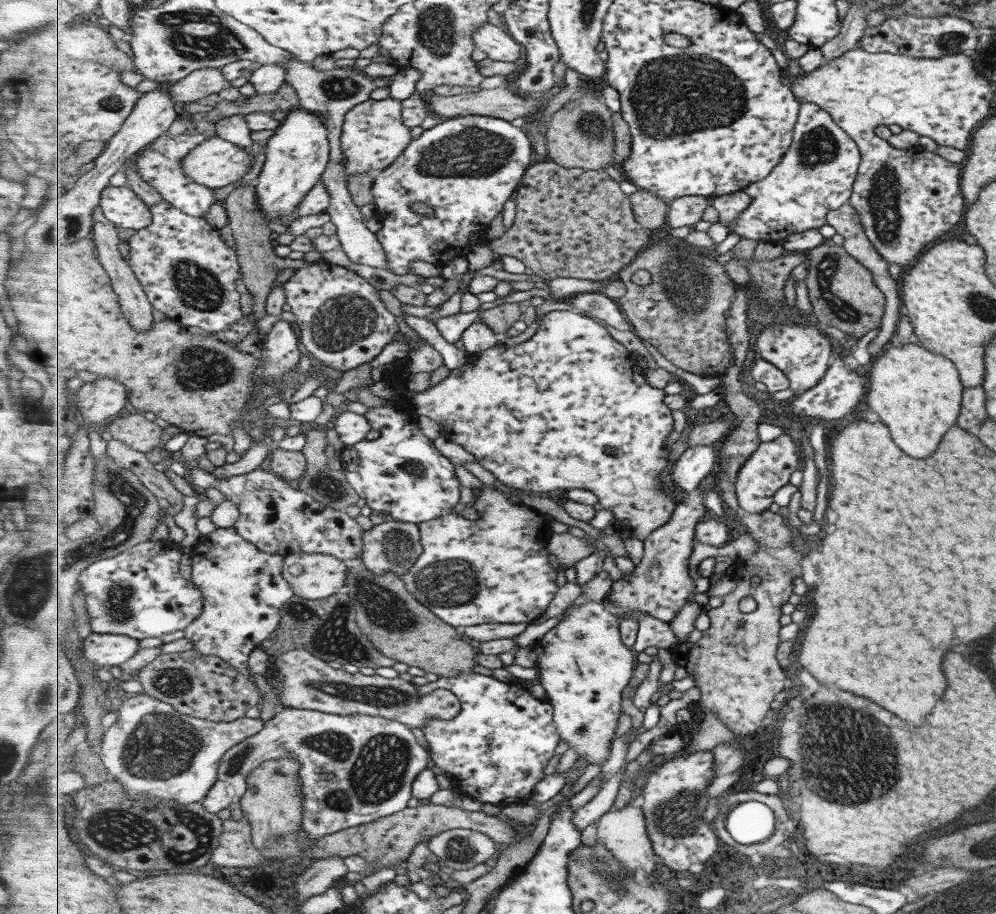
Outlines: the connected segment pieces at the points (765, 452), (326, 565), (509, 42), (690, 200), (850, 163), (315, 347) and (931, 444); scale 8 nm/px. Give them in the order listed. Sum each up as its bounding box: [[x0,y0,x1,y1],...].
[[738,435,804,513],[283,552,349,600],[475,22,526,62],[668,196,714,229],[731,102,861,244],[284,262,400,371],[867,345,964,458]]

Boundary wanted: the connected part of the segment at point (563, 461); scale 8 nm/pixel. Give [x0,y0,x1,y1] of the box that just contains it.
[405,310,679,544]

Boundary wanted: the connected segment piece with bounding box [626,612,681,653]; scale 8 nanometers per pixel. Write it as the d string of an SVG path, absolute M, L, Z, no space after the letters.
M630 612L630 616L626 617L634 617L641 620L639 639L633 647L636 653L646 652L652 646L665 649L675 648L681 643L676 631L671 627L671 623L664 622L664 620L656 618L654 614L649 612L631 614L632 612Z

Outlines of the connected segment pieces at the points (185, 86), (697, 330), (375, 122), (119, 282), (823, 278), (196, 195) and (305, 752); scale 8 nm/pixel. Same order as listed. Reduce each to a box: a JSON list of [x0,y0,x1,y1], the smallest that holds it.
[[170,68,231,105],[618,238,740,377],[343,97,415,179],[92,208,154,333],[807,240,885,340],[134,131,221,217],[204,707,432,841]]

